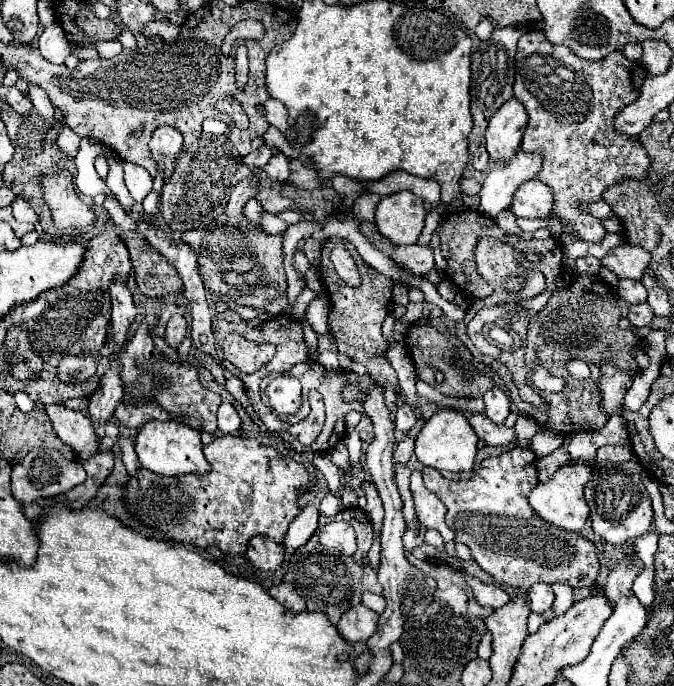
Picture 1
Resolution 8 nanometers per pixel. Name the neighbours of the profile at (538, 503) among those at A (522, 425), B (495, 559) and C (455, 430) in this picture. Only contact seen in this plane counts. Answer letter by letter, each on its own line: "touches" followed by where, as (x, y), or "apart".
A: apart
B: touches (543, 519)
C: apart

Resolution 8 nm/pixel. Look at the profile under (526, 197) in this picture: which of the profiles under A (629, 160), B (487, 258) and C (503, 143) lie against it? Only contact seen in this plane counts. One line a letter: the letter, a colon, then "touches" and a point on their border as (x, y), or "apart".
A: touches (552, 193)
B: apart
C: apart

